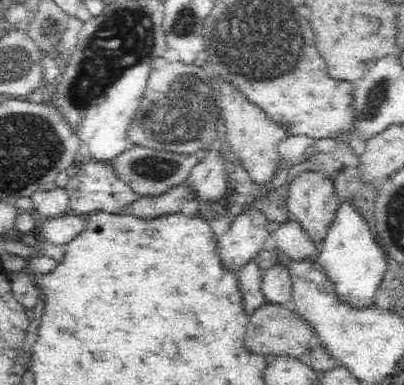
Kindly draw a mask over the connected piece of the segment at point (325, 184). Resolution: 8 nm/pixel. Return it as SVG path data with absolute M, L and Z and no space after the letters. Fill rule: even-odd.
M311 169L298 171L295 177L292 177L286 198L288 211L294 213L314 242L324 239L340 200L341 197L333 179L321 171Z

